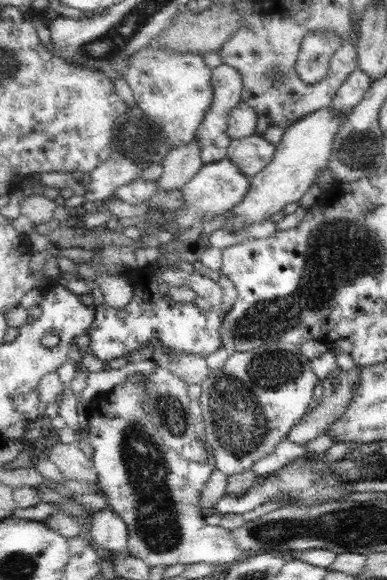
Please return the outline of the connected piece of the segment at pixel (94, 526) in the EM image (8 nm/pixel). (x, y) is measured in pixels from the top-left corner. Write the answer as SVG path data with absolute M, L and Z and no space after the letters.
M107 506L91 514L90 538L101 549L110 553L122 553L127 548L128 528L121 515Z

